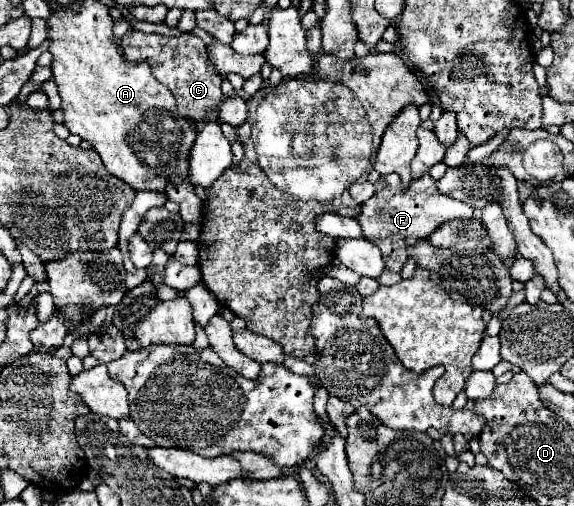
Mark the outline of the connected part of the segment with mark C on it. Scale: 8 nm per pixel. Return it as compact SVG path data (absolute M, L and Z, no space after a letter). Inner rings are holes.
M132 30L128 36L120 42L124 56L128 62L138 64L140 60L148 62L152 68L152 74L174 94L178 112L190 120L194 120L198 126L204 124L206 116L212 114L220 102L222 102L222 76L214 72L209 60L208 52L203 40L199 37L183 34L179 37L167 37L162 34L144 34L138 30ZM180 62L188 64L180 64Z

